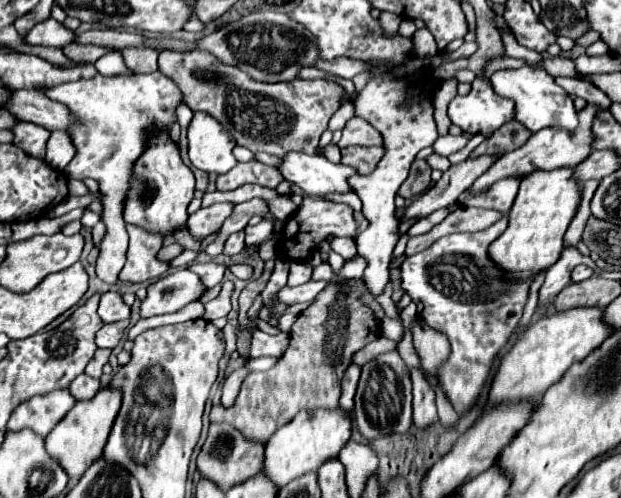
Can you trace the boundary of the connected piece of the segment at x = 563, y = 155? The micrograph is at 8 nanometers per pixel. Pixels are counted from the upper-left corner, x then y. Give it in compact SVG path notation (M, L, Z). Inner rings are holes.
M586 104L582 110L578 110L578 120L580 120L580 124L578 124L578 128L576 128L574 132L562 130L562 128L558 128L558 126L548 126L546 130L538 130L540 134L534 132L524 146L520 146L520 148L516 148L516 150L504 154L488 172L484 172L484 174L472 184L470 190L486 190L488 186L492 186L492 182L498 182L500 178L508 178L508 176L512 176L512 174L526 176L526 174L530 174L530 172L534 172L534 170L546 170L546 168L554 170L554 168L562 168L562 166L572 166L572 168L578 166L578 164L584 162L584 160L590 156L590 152L592 152L592 140L594 140L594 136L592 136L592 122L594 122L594 118L596 118L596 114L598 114L600 110L602 110L602 108L596 106L596 104Z

